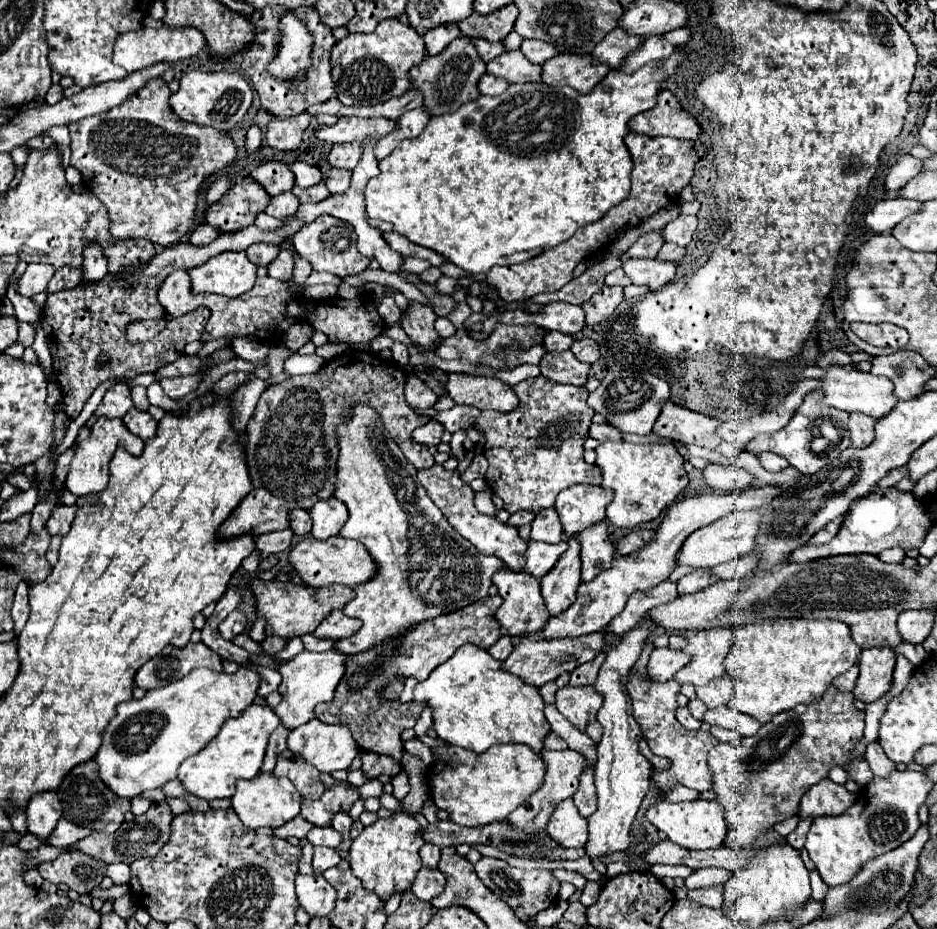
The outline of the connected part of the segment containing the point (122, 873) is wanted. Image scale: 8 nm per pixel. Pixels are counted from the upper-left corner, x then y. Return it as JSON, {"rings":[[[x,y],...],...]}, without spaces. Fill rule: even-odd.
{"rings":[[[115,863],[107,867],[107,875],[117,883],[117,885],[125,885],[131,877],[131,867],[125,863]]]}

